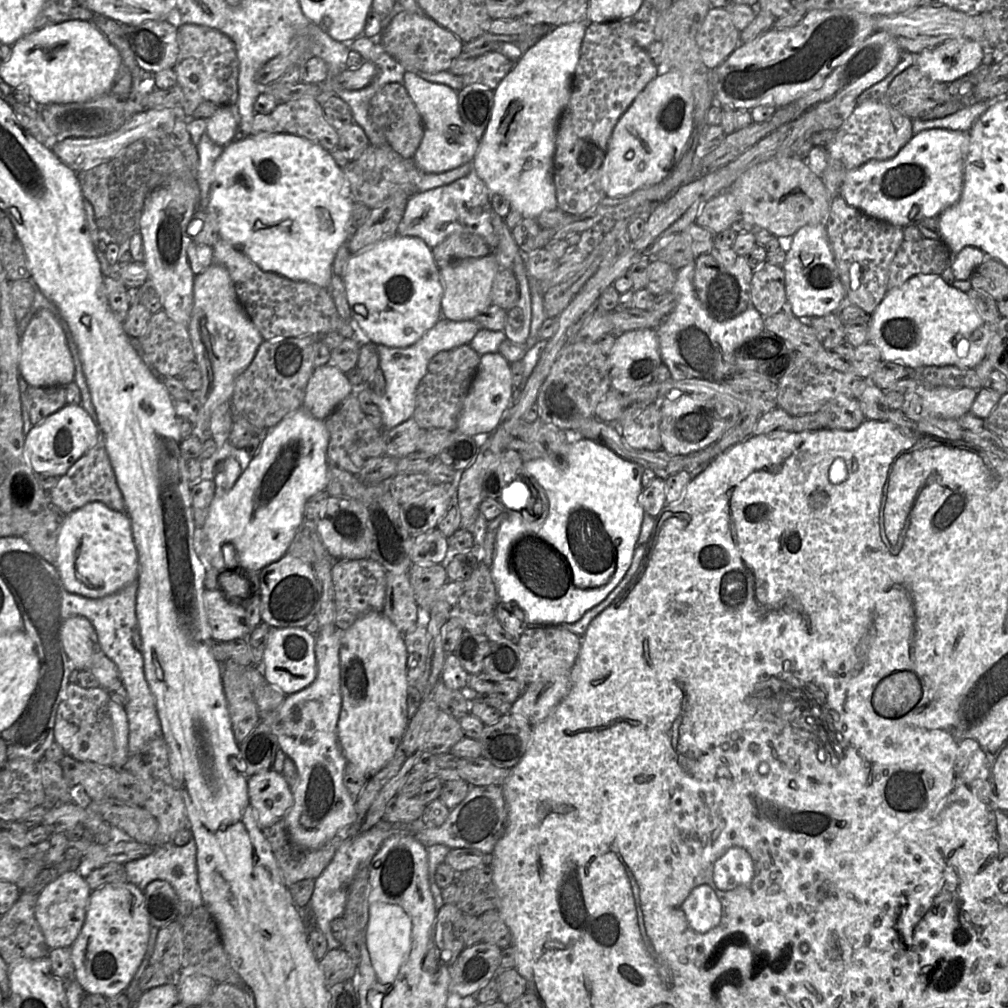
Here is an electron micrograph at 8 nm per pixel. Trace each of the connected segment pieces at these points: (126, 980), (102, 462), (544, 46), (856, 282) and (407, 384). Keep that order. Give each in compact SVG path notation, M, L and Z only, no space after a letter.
M107 883L92 890L83 926L70 947L74 980L87 994L110 998L125 992L147 950L150 928L143 890L133 883Z
M98 432L95 445L86 452L62 477L57 485L48 492L52 504L69 514L93 501L101 502L109 508L126 512L123 495L106 452L104 435Z
M573 22L552 28L536 44L530 47L499 83L494 90L491 117L486 130L479 141L479 146L472 161L472 171L485 183L491 194L500 194L510 203L510 209L517 210L523 219L536 219L541 213L557 209L556 192L553 182L553 161L555 153L555 140L560 116L571 97L572 81L580 57L582 40L587 29L587 23Z
M838 195L831 201L826 231L846 297L862 308L870 319L887 293L889 266L904 241L903 228L864 214Z
M441 317L411 346L393 348L377 345L379 367L385 377L386 391L383 395L377 395L367 388L367 384L356 386L355 391L358 392L360 389L368 391L372 404L375 404L381 412L382 431L390 430L413 417L416 389L421 379L428 373L427 365L430 359L440 351L451 351L461 345L469 344L479 330L479 326L473 320L453 321Z

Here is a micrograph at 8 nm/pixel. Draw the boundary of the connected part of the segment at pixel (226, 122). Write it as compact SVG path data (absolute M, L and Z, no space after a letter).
M236 104L219 106L206 120L205 133L214 143L222 147L235 140L238 129L239 117Z

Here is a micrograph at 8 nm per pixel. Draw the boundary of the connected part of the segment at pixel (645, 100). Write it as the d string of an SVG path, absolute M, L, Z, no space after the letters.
M673 70L658 74L638 94L613 128L601 167L605 197L619 198L664 181L676 168L693 131L689 80Z

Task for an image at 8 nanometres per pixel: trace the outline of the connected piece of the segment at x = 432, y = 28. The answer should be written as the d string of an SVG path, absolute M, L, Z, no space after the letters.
M402 11L396 14L378 38L384 51L406 71L437 73L448 71L462 50L461 40L424 14Z

